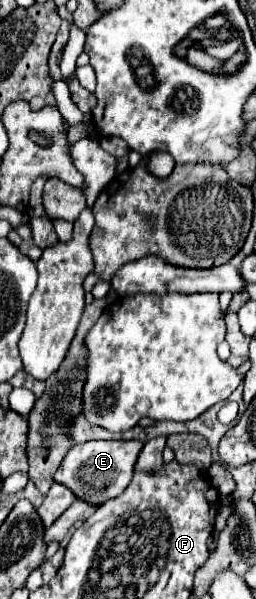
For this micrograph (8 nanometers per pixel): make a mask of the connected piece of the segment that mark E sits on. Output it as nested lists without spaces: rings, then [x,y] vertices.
[[[89,441],[75,445],[67,451],[61,467],[55,473],[55,481],[71,489],[77,499],[99,507],[105,501],[119,497],[127,489],[141,449],[143,441]]]

